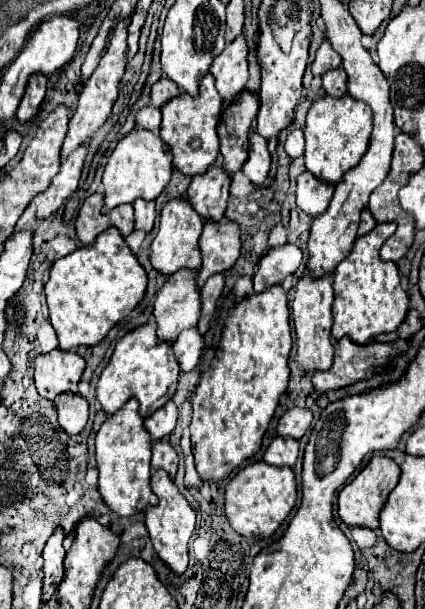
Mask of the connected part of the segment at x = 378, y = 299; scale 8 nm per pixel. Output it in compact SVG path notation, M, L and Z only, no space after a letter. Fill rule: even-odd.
M381 222L375 230L353 242L349 256L335 268L335 300L331 336L341 340L349 336L357 344L367 344L383 332L395 332L409 312L409 294L401 288L401 276L395 262L383 262L379 248L395 232L395 222Z

